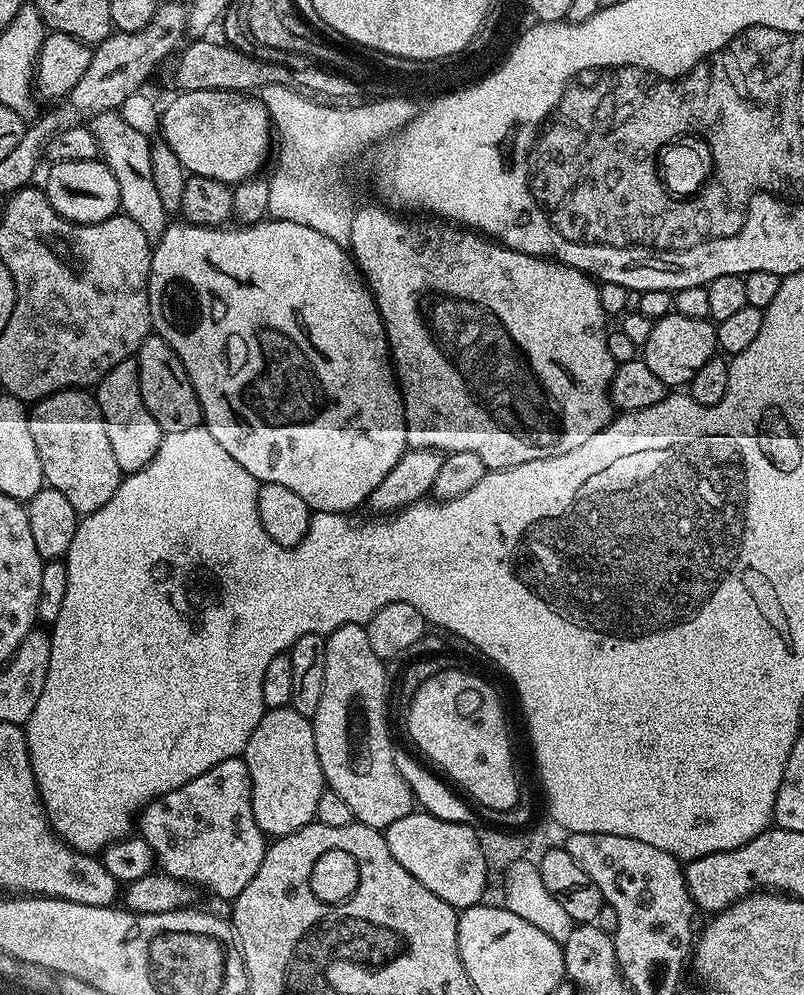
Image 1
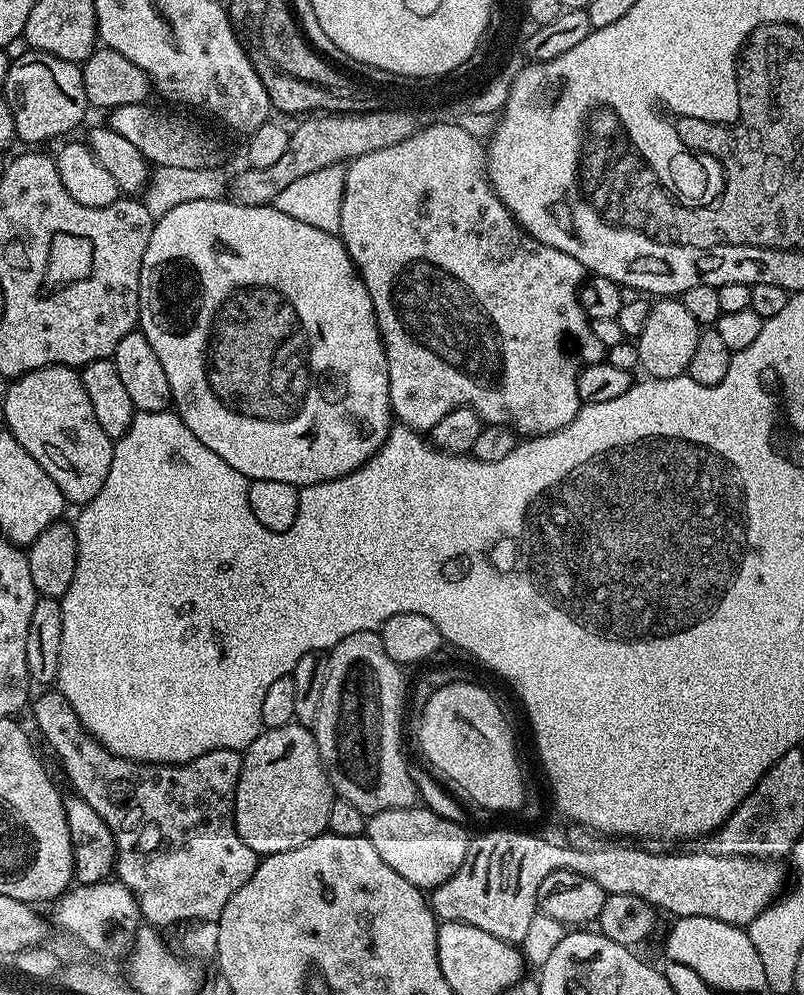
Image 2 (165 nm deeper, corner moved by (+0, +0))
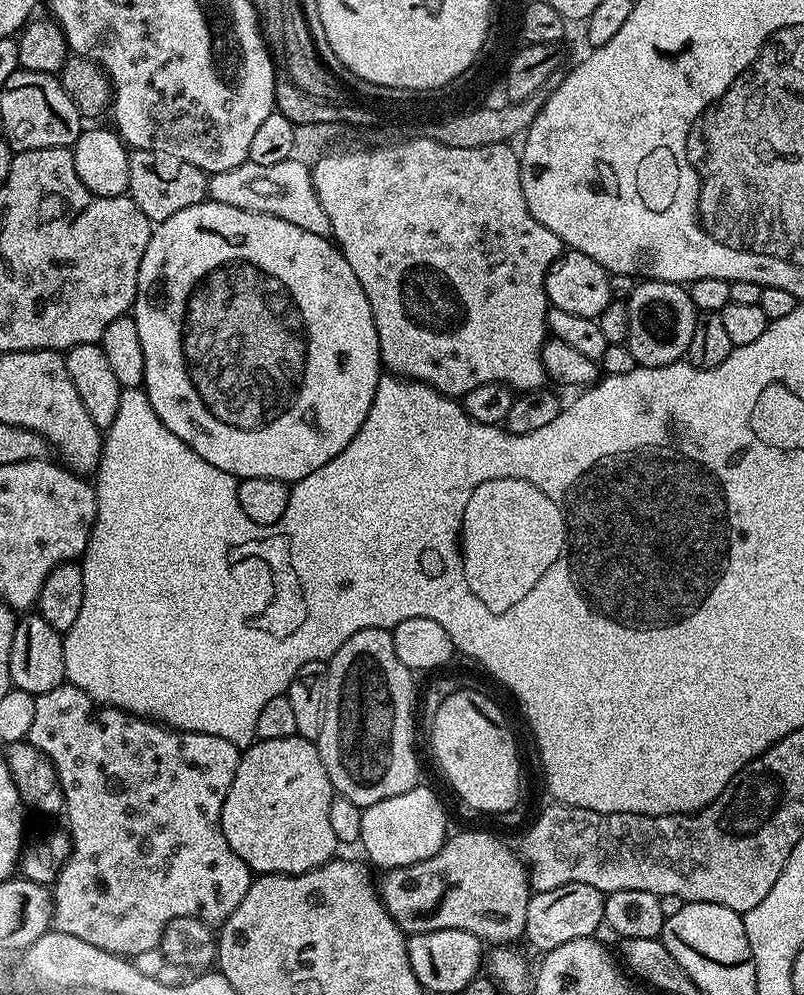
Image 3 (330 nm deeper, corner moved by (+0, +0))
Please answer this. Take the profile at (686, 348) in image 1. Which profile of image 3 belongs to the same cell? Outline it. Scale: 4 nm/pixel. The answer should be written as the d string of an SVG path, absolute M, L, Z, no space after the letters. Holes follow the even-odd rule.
M641 279L626 303L630 314L626 351L639 367L661 368L685 359L698 315L685 285Z

